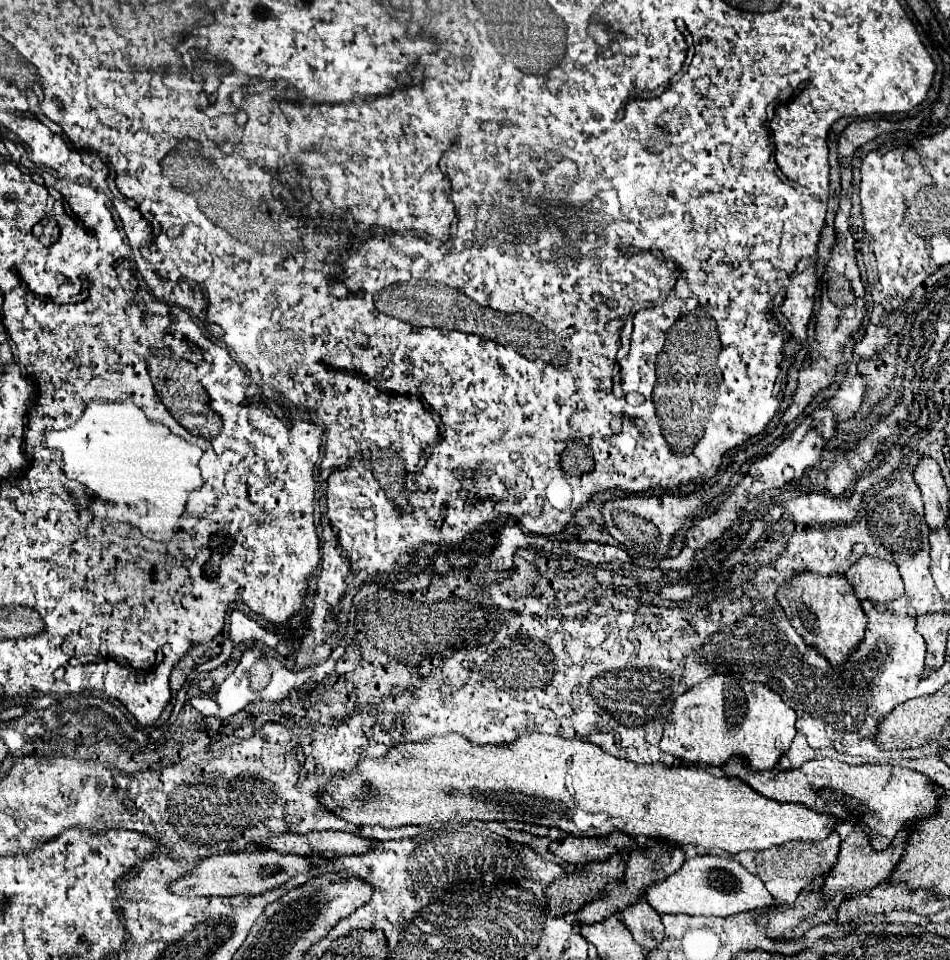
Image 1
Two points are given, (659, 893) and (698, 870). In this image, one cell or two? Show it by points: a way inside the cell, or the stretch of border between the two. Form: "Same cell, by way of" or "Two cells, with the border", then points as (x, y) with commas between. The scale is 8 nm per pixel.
Same cell, by way of (681, 891)

